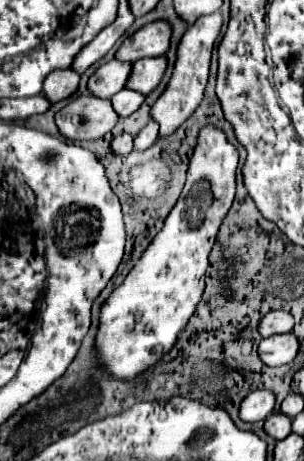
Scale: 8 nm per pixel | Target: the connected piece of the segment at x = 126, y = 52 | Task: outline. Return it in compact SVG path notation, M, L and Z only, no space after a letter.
M165 21L147 23L133 35L125 37L125 41L115 53L115 59L133 63L143 57L165 55L169 49L169 39L171 39L171 27Z

